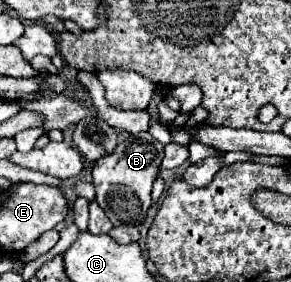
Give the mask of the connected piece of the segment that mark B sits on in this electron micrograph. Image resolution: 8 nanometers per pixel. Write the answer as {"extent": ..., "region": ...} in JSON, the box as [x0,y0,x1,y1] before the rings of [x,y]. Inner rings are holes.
{"extent":[92,131,162,227],"region":[[[142,131],[120,141],[112,153],[94,163],[92,183],[96,187],[96,201],[116,227],[128,223],[140,225],[146,219],[146,213],[152,205],[152,183],[162,163],[162,149],[162,143],[158,143],[148,131]]]}

